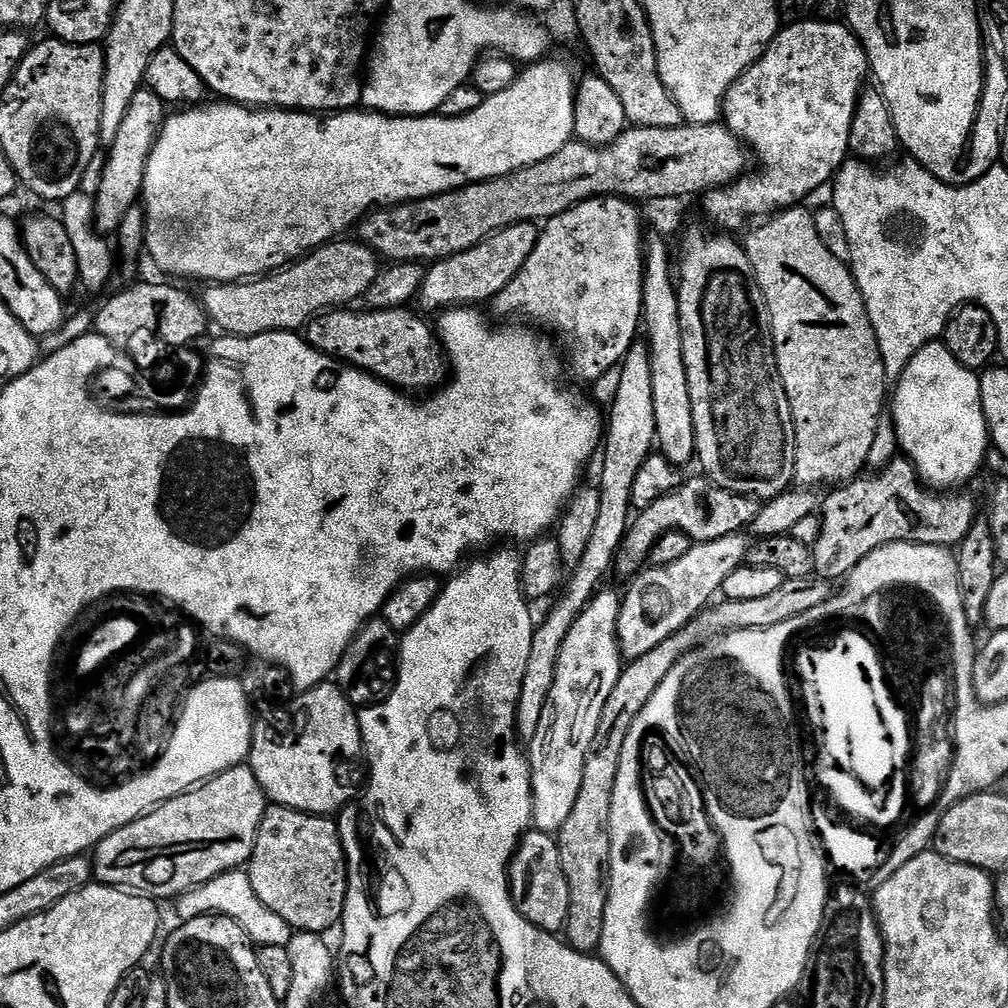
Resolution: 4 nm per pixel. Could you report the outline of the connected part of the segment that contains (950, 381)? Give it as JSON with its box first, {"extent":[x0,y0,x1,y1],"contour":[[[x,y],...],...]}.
{"extent":[890,342,990,490],"contour":[[[933,342],[922,346],[922,350],[910,358],[895,384],[896,397],[890,400],[890,420],[896,429],[899,451],[912,461],[920,479],[933,490],[956,490],[964,486],[967,480],[974,479],[984,455],[990,452],[979,375],[973,369],[962,366],[962,362],[950,354],[944,343]]]}

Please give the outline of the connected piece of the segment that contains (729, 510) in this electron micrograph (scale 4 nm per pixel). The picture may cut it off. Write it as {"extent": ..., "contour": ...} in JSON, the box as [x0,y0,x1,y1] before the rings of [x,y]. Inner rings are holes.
{"extent":[614,478,761,578],"contour":[[[707,478],[699,479],[685,479],[673,492],[646,506],[637,515],[640,517],[631,521],[620,546],[620,553],[616,556],[614,568],[617,573],[620,571],[627,578],[635,577],[645,567],[648,551],[652,549],[656,539],[667,532],[684,532],[693,542],[701,544],[743,533],[744,528],[756,520],[761,505],[751,496],[739,496],[736,492],[719,488]]]}

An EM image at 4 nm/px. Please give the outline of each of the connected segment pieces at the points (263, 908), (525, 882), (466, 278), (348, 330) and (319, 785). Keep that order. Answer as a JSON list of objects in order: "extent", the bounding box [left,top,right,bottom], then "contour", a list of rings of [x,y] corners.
[{"extent":[175,870,294,948],"contour":[[[237,870],[218,874],[218,878],[210,878],[210,882],[200,884],[196,888],[183,892],[175,901],[176,912],[180,915],[181,921],[193,920],[199,916],[225,916],[231,920],[236,920],[243,926],[248,934],[249,940],[256,946],[282,946],[287,948],[294,930],[258,894],[254,894],[254,886],[250,882],[247,871]]]},{"extent":[508,830,570,933],"contour":[[[529,830],[521,836],[508,866],[508,887],[512,890],[512,901],[518,914],[522,914],[526,922],[544,932],[563,933],[564,923],[570,914],[570,882],[566,882],[560,846],[553,833]]]},{"extent":[418,222,541,314],"contour":[[[532,222],[511,224],[508,228],[501,228],[500,231],[493,232],[482,242],[478,242],[458,254],[448,256],[445,260],[435,261],[424,273],[418,304],[425,308],[425,310],[423,309],[425,313],[433,312],[433,314],[436,314],[441,310],[457,306],[480,306],[483,305],[483,300],[488,300],[488,302],[495,301],[496,295],[502,290],[506,290],[506,286],[510,286],[510,282],[516,277],[518,270],[522,270],[526,258],[530,258],[540,233],[541,229]]]},{"extent":[306,307,446,394],"contour":[[[407,307],[348,311],[352,310],[329,310],[313,316],[306,325],[308,343],[335,360],[369,372],[408,394],[423,393],[420,392],[423,388],[435,389],[445,379],[446,357],[442,345],[433,329],[432,332],[428,329],[423,315],[415,316]]]},{"extent":[250,682,364,816],"contour":[[[325,682],[316,688],[301,691],[296,698],[296,713],[290,716],[292,729],[289,732],[288,729],[281,731],[277,740],[265,740],[263,736],[253,736],[250,767],[258,778],[265,797],[273,805],[293,808],[299,812],[311,812],[314,816],[339,813],[351,801],[348,799],[352,796],[352,784],[348,781],[348,776],[355,774],[356,759],[359,756],[361,759],[364,752],[357,709],[353,708],[352,703],[342,694],[342,690],[332,682]]]}]

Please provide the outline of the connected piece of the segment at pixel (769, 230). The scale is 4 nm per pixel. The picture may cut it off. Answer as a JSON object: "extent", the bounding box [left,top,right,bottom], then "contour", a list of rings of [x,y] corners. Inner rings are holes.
{"extent":[746,206,886,489],"contour":[[[804,206],[783,209],[771,218],[765,219],[761,228],[756,228],[746,239],[746,251],[748,260],[752,264],[752,274],[755,287],[760,287],[764,295],[764,304],[768,307],[768,324],[772,327],[770,332],[770,348],[774,353],[776,361],[776,372],[784,387],[786,398],[790,402],[792,411],[792,435],[796,442],[796,453],[794,454],[794,480],[797,485],[815,489],[816,484],[828,484],[827,486],[840,486],[849,480],[857,479],[865,471],[867,456],[870,454],[870,446],[874,446],[874,438],[882,423],[882,417],[886,412],[886,396],[884,400],[884,359],[880,353],[880,347],[874,334],[874,326],[868,317],[866,302],[856,285],[856,279],[852,277],[851,267],[845,261],[834,258],[830,250],[826,250],[826,242],[818,238],[816,229],[816,217],[811,211],[807,212]]]}

